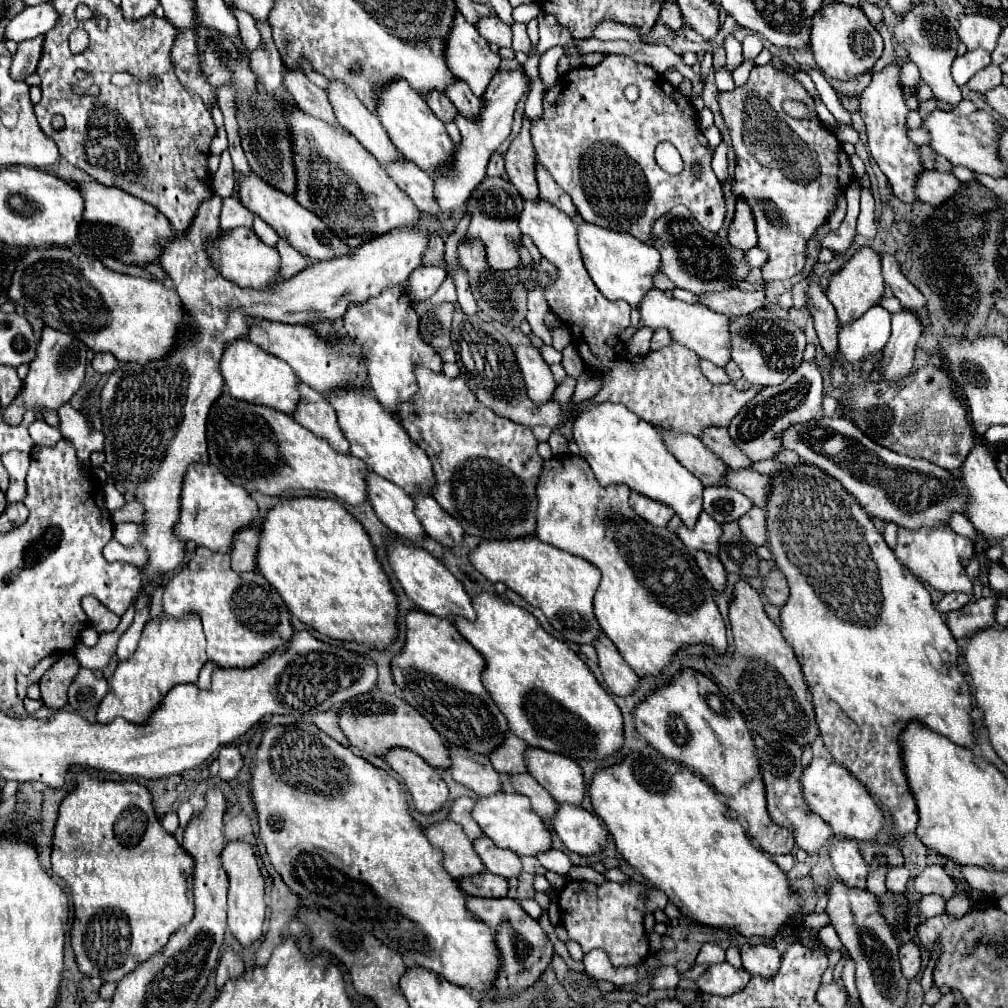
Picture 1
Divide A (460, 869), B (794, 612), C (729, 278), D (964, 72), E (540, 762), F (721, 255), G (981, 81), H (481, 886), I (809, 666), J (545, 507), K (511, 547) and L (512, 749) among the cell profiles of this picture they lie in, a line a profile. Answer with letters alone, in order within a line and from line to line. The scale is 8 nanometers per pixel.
A
B I
C F
D
E
G
H
J
K
L

